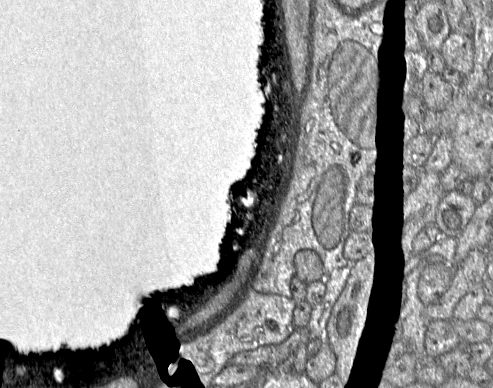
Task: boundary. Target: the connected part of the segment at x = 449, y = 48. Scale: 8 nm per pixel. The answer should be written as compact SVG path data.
M451 32L441 48L446 67L459 72L463 77L470 74L474 63L472 37Z

